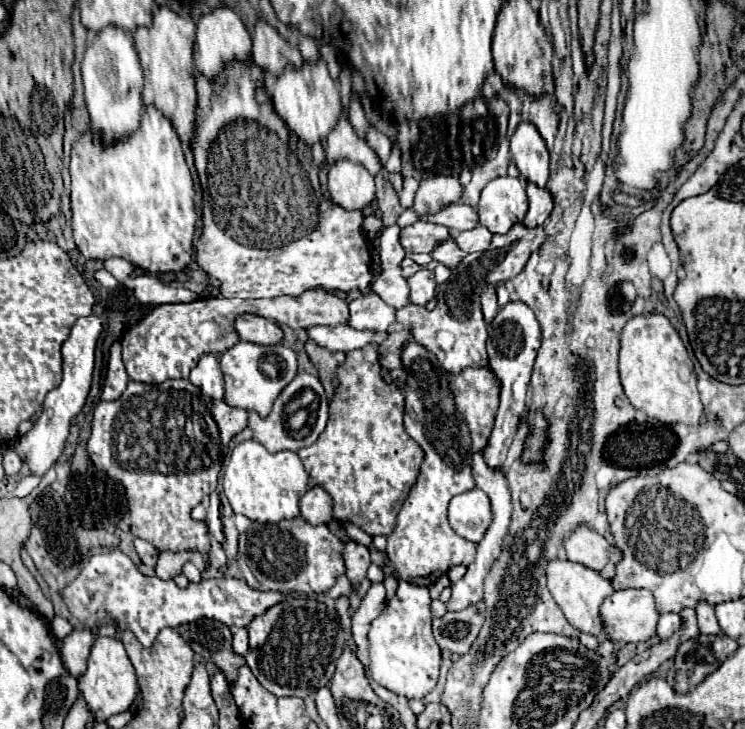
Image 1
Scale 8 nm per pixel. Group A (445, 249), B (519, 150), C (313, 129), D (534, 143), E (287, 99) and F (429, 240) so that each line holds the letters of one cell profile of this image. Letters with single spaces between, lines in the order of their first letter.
A
B D
C E
F

